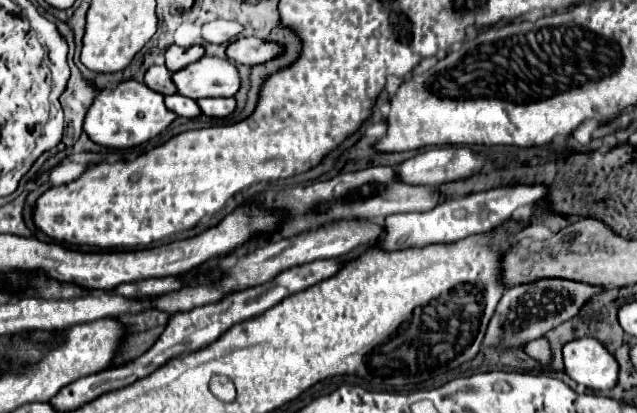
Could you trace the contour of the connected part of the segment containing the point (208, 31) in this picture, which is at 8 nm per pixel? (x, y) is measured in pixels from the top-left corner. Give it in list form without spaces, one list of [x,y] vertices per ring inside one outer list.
[[[214,20],[202,26],[202,38],[216,44],[232,42],[242,32],[244,32],[244,26],[240,26],[240,22],[228,22],[228,20]]]

